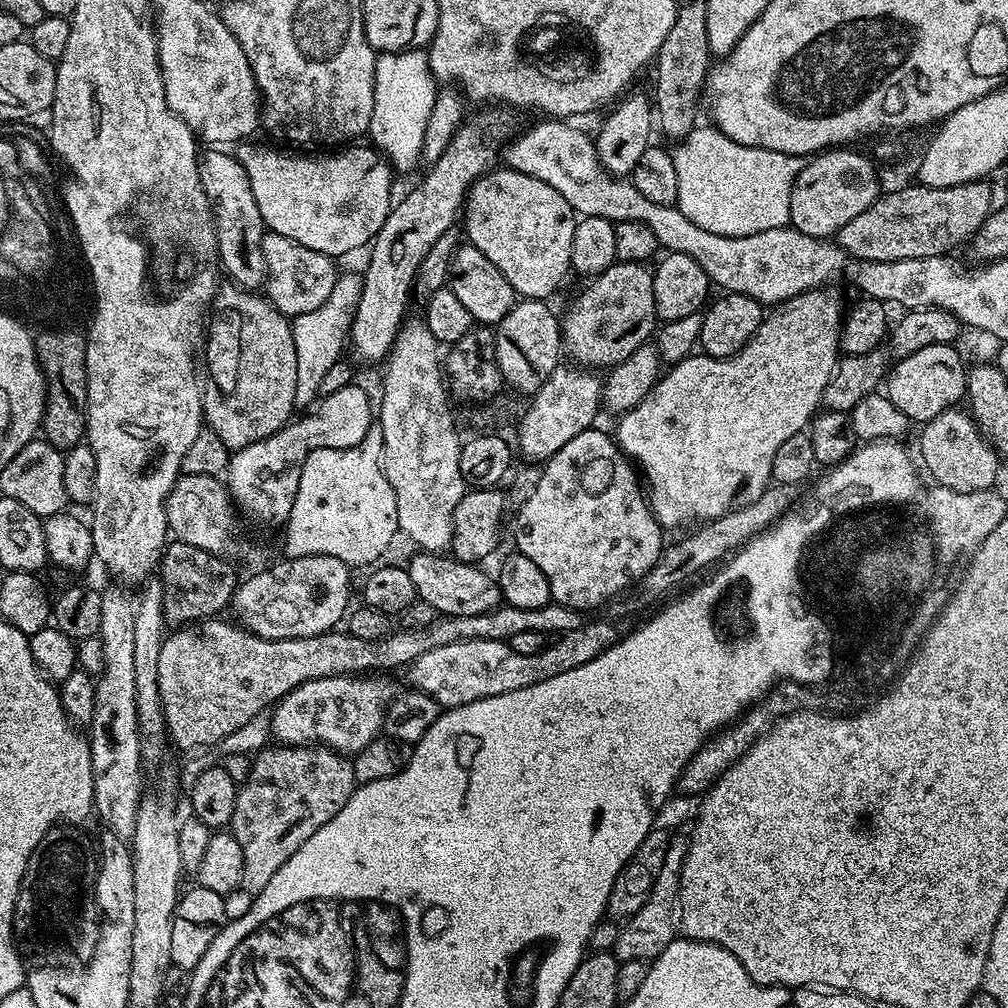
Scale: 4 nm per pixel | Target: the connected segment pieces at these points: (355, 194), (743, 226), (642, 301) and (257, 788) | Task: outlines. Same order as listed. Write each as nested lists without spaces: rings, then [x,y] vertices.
[[[252,143],[235,145],[234,155],[242,170],[246,170],[246,178],[250,178],[250,190],[254,190],[254,202],[258,202],[258,214],[262,214],[267,231],[282,234],[310,250],[318,250],[333,258],[341,258],[359,248],[367,249],[376,239],[394,203],[394,169],[383,152],[372,146],[344,146],[329,151],[332,152],[329,156],[291,156],[288,152],[267,148],[264,144]]]
[[[697,126],[691,128],[688,135],[675,145],[676,148],[671,149],[674,174],[678,174],[678,194],[676,195],[675,207],[680,208],[682,214],[686,214],[686,218],[690,218],[690,222],[694,222],[694,226],[702,226],[702,230],[710,230],[710,234],[722,234],[730,238],[742,238],[750,234],[762,234],[762,230],[778,230],[779,228],[789,227],[792,219],[792,187],[800,171],[804,169],[805,157],[782,154],[778,150],[762,150],[758,146],[742,146],[731,140],[726,134],[722,134],[719,128],[715,126],[707,127]]]
[[[617,262],[585,283],[588,285],[581,290],[580,297],[569,306],[568,313],[562,316],[562,348],[567,359],[568,356],[572,359],[569,361],[580,366],[611,370],[635,354],[643,344],[649,343],[650,337],[657,331],[658,321],[654,310],[653,269],[648,267],[644,262]]]
[[[297,744],[295,746],[268,746],[252,761],[252,769],[248,772],[244,784],[239,785],[236,794],[233,818],[230,831],[234,838],[238,838],[238,846],[242,846],[242,882],[240,887],[250,893],[260,892],[286,866],[286,862],[300,849],[302,842],[310,838],[350,798],[350,794],[358,787],[358,781],[352,769],[352,760],[347,755],[317,746],[315,744]]]

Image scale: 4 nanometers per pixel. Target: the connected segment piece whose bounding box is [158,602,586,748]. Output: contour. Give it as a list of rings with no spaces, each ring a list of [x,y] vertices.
[[[550,602],[534,610],[522,610],[506,603],[494,610],[486,610],[482,614],[469,616],[437,615],[434,622],[421,628],[405,628],[393,630],[387,636],[379,636],[377,640],[358,638],[344,630],[323,632],[310,638],[286,638],[285,640],[267,640],[254,636],[251,632],[235,623],[227,624],[224,618],[197,620],[195,624],[180,626],[176,632],[167,637],[164,650],[160,654],[158,674],[162,681],[164,697],[164,717],[168,723],[168,735],[171,743],[180,748],[212,748],[228,734],[260,713],[267,713],[286,694],[290,694],[298,686],[311,680],[327,676],[346,676],[349,674],[388,674],[391,668],[407,669],[426,650],[434,650],[438,646],[450,646],[450,642],[463,640],[502,640],[514,638],[514,634],[523,634],[525,630],[534,630],[545,634],[563,634],[570,630],[578,630],[586,623],[586,616],[581,609],[571,608],[565,604]]]

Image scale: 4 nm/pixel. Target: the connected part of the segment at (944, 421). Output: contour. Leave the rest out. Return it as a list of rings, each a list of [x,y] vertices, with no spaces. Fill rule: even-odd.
[[[959,407],[947,408],[938,418],[929,420],[920,431],[920,456],[928,467],[935,483],[942,488],[959,492],[989,490],[1000,472],[1001,457],[992,449],[986,437],[980,433],[976,421]]]

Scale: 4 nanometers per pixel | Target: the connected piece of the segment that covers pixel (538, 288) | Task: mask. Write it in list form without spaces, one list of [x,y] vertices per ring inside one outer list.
[[[507,166],[493,167],[478,176],[468,189],[462,207],[462,228],[467,239],[478,250],[482,250],[482,254],[486,254],[486,258],[490,258],[498,270],[502,270],[502,278],[510,282],[517,297],[525,300],[547,301],[548,296],[554,295],[560,283],[570,276],[570,246],[574,242],[577,219],[578,213],[570,206],[570,202],[566,202],[566,198],[562,198],[562,194],[558,194],[558,190],[554,190],[554,186]]]

